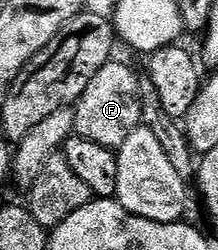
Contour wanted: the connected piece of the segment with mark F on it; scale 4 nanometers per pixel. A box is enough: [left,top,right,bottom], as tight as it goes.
[75,59,141,150]

